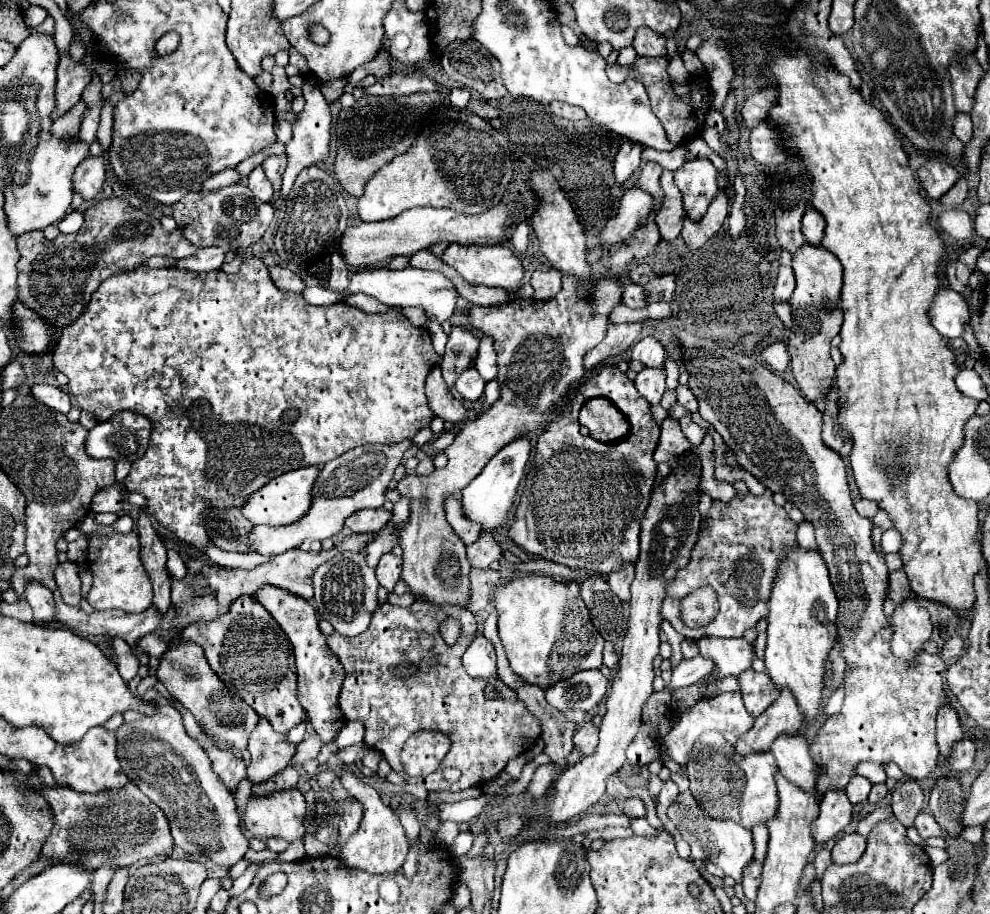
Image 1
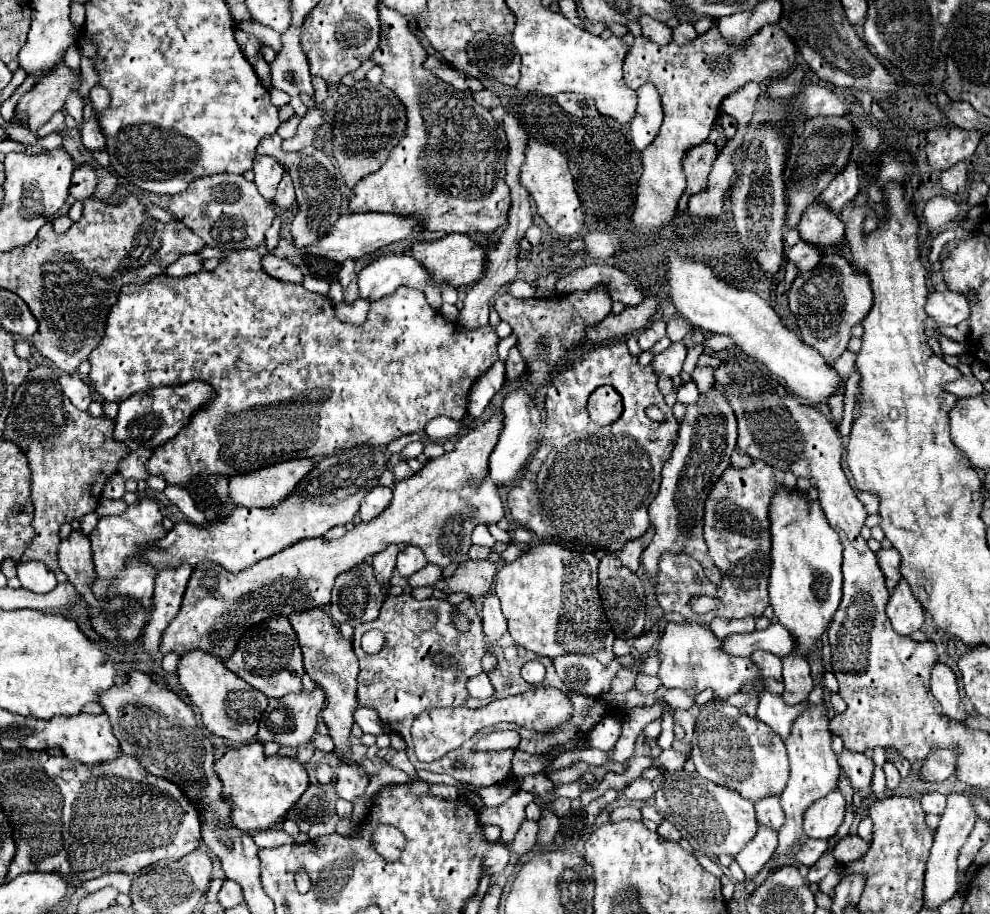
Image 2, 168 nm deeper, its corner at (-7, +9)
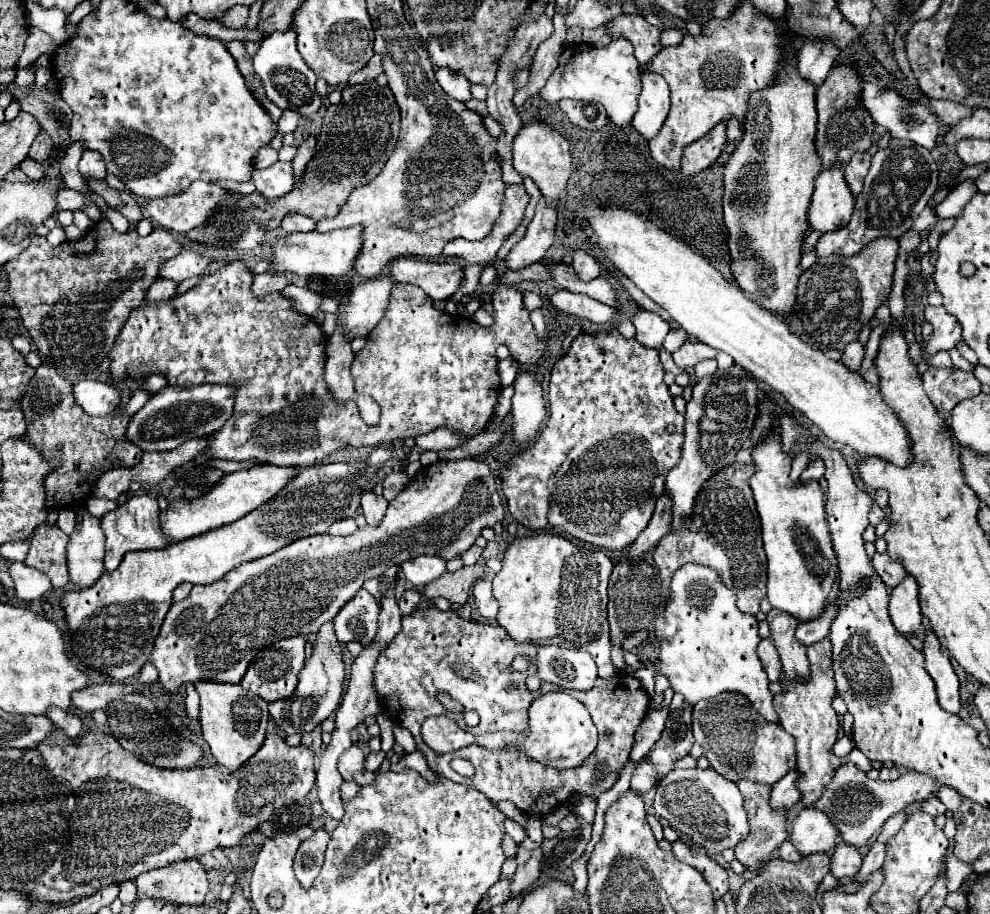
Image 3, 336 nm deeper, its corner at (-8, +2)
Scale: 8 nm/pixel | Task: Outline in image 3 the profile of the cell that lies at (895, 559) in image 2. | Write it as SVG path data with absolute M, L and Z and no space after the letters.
M876 553L872 559L872 567L888 587L896 587L906 577L900 559L890 557L888 553Z

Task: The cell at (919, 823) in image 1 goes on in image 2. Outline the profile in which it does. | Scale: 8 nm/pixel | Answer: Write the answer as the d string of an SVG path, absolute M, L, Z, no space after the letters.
M939 792L923 794L923 796L921 796L921 806L923 806L923 810L929 812L929 814L943 816L943 810L945 810L945 796L939 794Z

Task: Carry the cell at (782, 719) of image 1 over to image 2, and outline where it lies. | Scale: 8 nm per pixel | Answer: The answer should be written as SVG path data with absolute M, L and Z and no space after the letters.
M789 654L783 658L783 700L789 706L795 706L803 700L807 700L809 692L813 690L813 680L811 680L811 670L805 658L797 654Z

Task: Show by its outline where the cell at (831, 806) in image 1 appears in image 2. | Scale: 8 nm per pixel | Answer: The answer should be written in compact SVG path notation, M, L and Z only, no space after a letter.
M833 790L831 794L811 804L811 808L805 812L805 822L803 822L805 836L821 840L829 840L831 836L835 836L835 832L843 824L845 808L847 802L841 790Z

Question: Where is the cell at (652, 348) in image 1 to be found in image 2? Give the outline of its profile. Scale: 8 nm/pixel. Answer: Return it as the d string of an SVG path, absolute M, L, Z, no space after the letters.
M661 320L653 322L653 324L651 324L647 330L643 330L641 336L639 336L639 346L641 346L641 350L649 350L649 348L655 346L663 336L665 336L665 322L661 322Z

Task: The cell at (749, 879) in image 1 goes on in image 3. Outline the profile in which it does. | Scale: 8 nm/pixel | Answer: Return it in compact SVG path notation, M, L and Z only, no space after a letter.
M740 779L738 789L740 789L742 797L744 797L744 809L748 813L750 833L748 833L748 839L744 839L744 843L736 845L736 859L748 869L760 869L772 857L772 853L778 849L778 845L788 839L786 811L772 811L772 805L768 803L772 787L752 783L750 779Z

